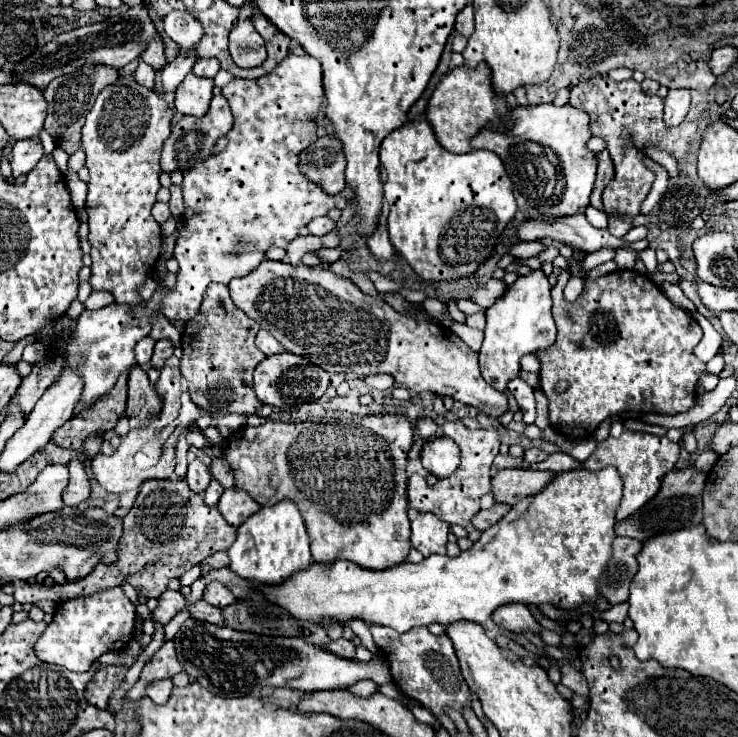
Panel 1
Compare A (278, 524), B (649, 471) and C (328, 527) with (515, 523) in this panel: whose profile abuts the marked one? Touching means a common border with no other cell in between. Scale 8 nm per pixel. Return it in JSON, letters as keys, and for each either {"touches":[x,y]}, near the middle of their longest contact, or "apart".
{"A":{"touches":[283,582]},"B":{"touches":[621,481]},"C":{"touches":[358,566]}}

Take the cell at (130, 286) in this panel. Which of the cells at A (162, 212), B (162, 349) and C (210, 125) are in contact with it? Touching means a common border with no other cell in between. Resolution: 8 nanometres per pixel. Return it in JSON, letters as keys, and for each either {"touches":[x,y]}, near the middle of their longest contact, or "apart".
{"A":{"touches":[152,215]},"B":"apart","C":{"touches":[161,148]}}

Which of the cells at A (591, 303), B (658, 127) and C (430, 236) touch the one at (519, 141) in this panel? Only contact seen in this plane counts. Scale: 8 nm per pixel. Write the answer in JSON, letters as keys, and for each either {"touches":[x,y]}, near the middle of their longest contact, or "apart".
{"A":"apart","B":{"touches":[585,113]},"C":{"touches":[503,165]}}

